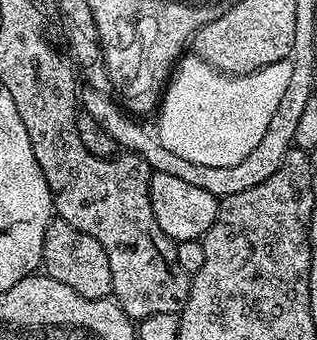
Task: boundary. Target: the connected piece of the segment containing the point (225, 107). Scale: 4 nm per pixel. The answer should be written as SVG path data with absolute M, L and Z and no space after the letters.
M191 53L185 54L176 63L165 88L158 111L157 138L170 153L198 165L225 168L238 164L262 141L292 69L291 60L287 59L252 74L231 76L216 71Z

